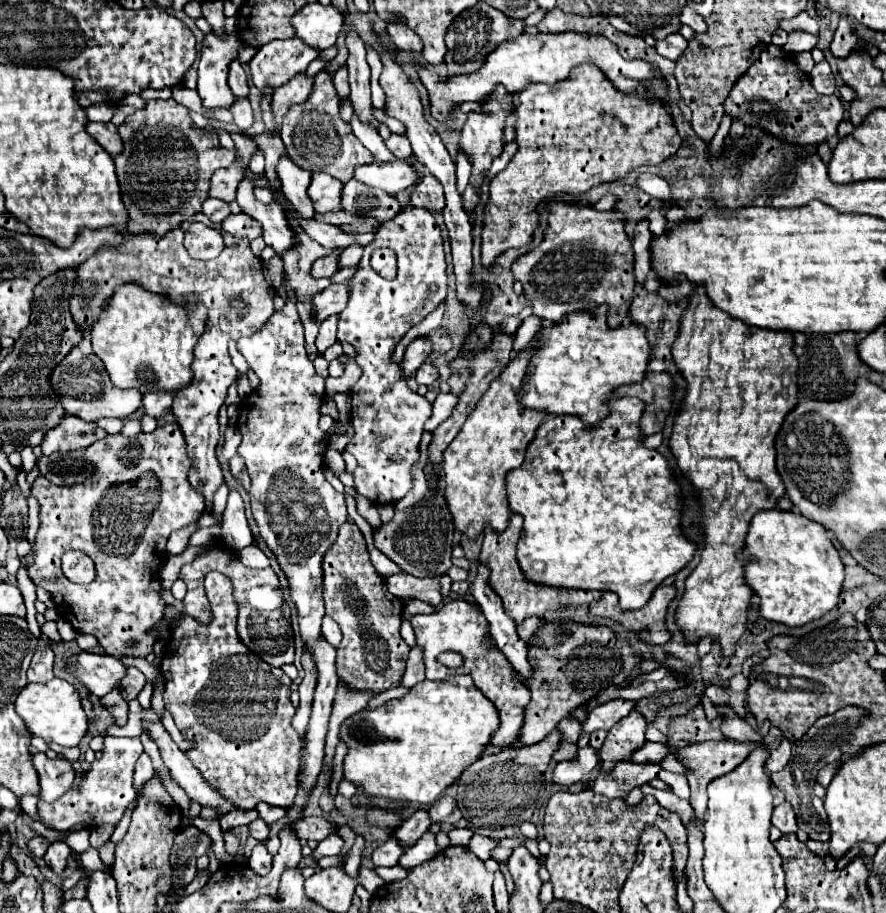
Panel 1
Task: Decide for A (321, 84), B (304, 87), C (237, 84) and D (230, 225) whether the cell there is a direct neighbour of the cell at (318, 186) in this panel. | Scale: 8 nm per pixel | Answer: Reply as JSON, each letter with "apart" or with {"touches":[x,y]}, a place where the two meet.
{"A":{"touches":[330,175]},"B":"apart","C":"apart","D":"apart"}

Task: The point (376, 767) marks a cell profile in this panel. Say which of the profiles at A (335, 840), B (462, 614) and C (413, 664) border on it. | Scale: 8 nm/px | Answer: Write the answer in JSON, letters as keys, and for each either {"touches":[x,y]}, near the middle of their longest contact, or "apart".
{"A":"apart","B":{"touches":[480,691]},"C":{"touches":[417,683]}}

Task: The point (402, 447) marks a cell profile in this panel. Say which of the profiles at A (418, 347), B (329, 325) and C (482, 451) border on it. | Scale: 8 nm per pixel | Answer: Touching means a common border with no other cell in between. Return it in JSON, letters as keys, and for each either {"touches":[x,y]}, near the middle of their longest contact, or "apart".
{"A":{"touches":[401,373]},"B":{"touches":[337,328]},"C":"apart"}

